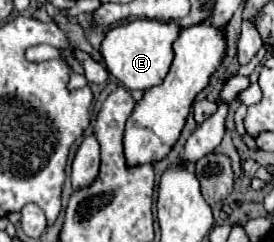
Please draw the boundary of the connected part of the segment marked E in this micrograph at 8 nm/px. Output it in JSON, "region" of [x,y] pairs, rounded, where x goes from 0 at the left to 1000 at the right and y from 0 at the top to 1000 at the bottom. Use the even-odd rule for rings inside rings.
{"region":[[[482,79],[467,95],[423,103],[387,136],[372,169],[372,236],[401,285],[401,302],[460,360],[460,368],[511,368],[533,376],[562,351],[584,351],[613,310],[628,227],[628,178],[650,153],[642,95],[584,95],[547,79]]]}

